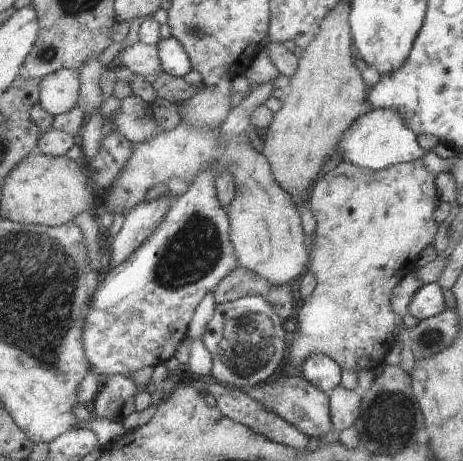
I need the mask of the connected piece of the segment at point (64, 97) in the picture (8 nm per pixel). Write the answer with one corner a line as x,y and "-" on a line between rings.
60,69
42,80
41,105
56,117
69,113
79,106
81,86
78,72

